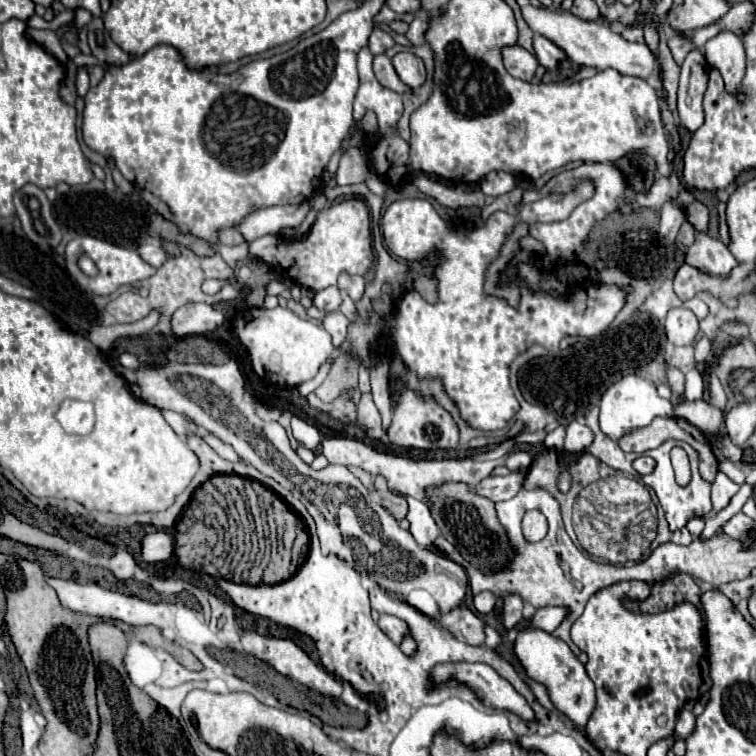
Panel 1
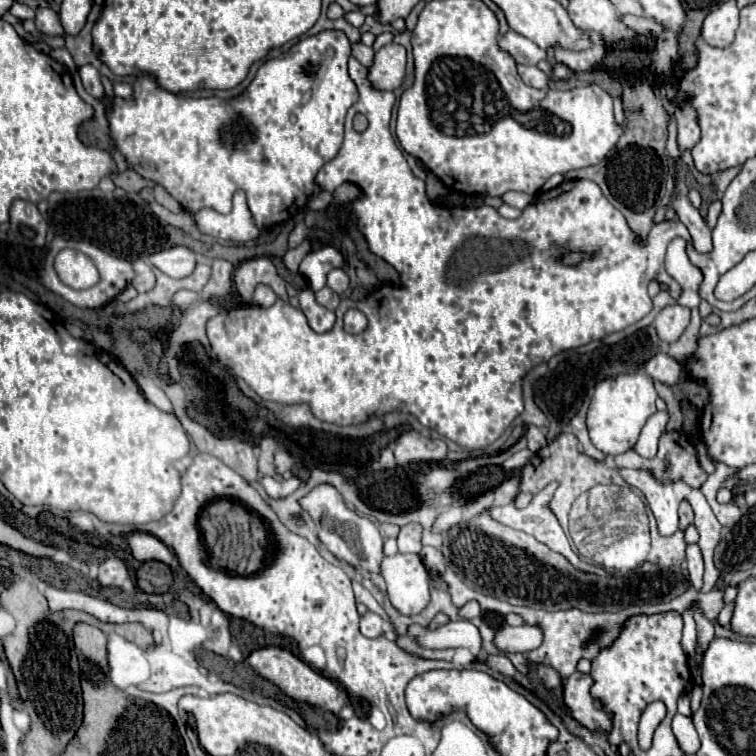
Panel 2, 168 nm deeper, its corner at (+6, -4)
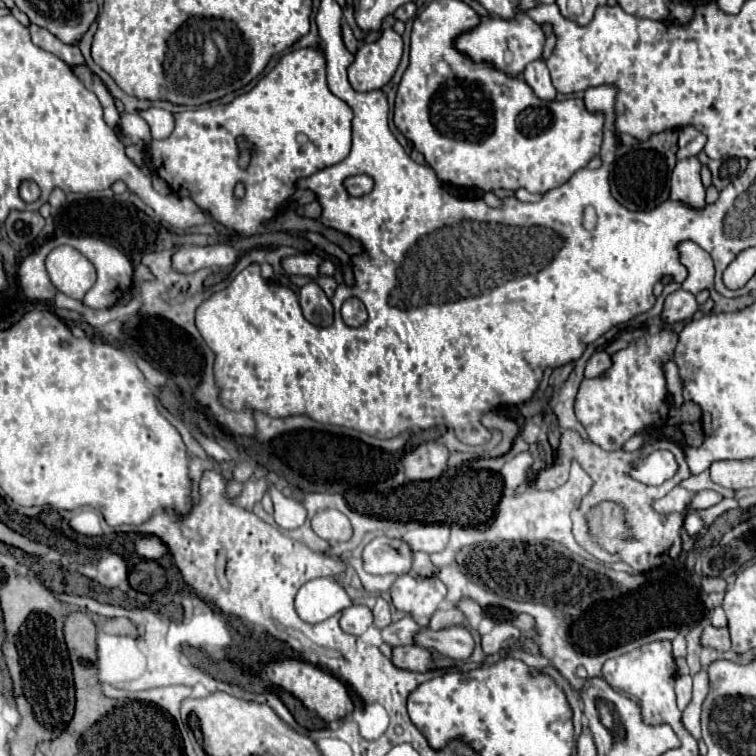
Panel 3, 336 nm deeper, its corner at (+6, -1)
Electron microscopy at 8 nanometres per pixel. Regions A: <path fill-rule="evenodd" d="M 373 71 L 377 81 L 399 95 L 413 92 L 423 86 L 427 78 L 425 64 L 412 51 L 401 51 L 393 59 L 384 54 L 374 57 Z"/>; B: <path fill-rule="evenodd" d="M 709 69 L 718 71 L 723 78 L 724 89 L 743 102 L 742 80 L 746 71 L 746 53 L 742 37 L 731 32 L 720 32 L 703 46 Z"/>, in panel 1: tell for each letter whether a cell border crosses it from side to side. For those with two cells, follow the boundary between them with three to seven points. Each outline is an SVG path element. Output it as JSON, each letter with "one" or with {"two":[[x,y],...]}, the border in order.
{"A":{"two":[[391,59],[390,61],[398,77],[412,89]]},"B":"one"}

